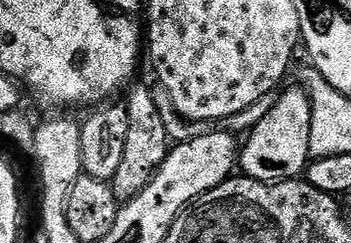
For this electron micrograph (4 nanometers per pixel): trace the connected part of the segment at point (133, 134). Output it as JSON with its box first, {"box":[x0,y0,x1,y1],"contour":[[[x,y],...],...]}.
{"box":[110,83,170,205],"contour":[[[138,83],[127,92],[129,95],[128,99],[126,98],[126,106],[130,129],[126,132],[126,150],[122,152],[118,173],[114,173],[114,177],[110,180],[114,197],[121,205],[138,197],[138,193],[142,193],[142,189],[146,189],[146,185],[150,185],[150,181],[155,177],[162,161],[166,161],[170,150],[168,123],[160,116],[160,107],[156,104],[151,89],[144,83]]]}

